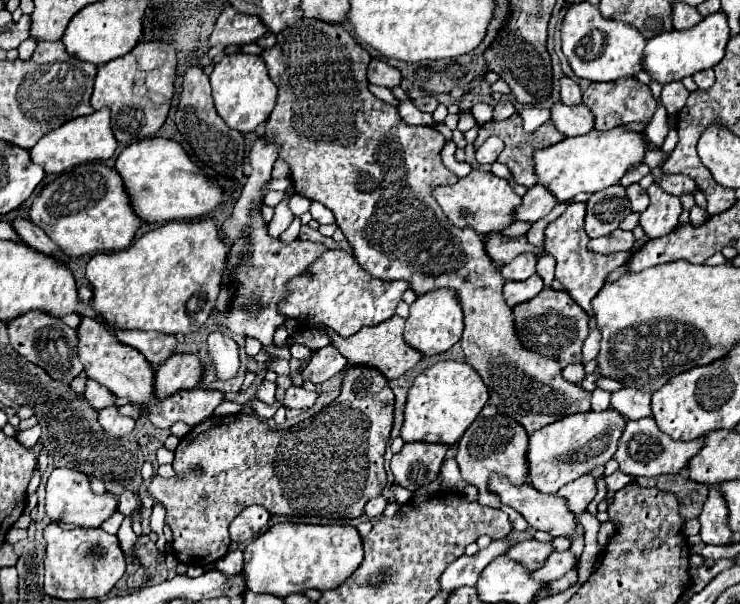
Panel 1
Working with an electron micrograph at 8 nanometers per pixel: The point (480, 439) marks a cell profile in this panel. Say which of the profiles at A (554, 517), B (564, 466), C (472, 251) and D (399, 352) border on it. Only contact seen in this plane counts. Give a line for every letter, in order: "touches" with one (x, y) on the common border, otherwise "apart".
A: touches (506, 478)
B: touches (526, 459)
C: touches (515, 421)
D: apart

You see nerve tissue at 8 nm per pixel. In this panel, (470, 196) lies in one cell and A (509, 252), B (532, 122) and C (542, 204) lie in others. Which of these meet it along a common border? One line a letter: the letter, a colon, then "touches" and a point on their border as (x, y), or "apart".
A: touches (493, 231)
B: apart
C: touches (517, 208)

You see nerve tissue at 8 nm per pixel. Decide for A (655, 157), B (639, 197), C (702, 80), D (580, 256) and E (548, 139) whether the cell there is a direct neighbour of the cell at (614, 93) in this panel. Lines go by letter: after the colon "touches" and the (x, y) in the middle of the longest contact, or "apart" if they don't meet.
A: apart
B: apart
C: apart
D: apart
E: apart

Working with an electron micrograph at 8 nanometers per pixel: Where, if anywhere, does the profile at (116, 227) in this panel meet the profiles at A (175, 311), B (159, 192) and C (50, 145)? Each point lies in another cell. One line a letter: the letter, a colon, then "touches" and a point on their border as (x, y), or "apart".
A: touches (114, 251)
B: touches (127, 195)
C: touches (79, 164)

